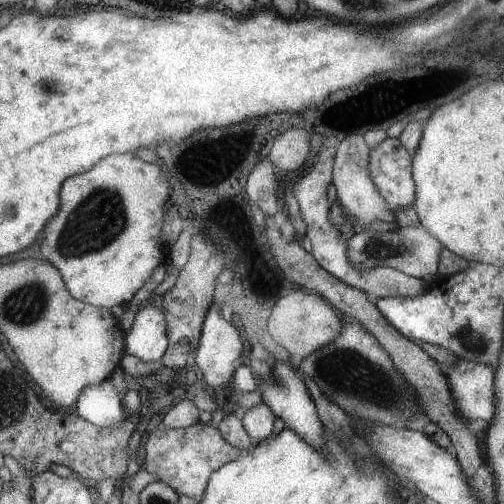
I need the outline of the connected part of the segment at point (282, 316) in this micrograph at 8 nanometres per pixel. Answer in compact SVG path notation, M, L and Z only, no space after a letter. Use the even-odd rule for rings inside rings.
M296 287L296 290L288 292L288 296L281 296L273 303L275 310L271 314L268 332L280 346L290 349L292 358L305 359L320 345L328 344L339 335L341 315L335 312L331 304L321 295L306 294Z

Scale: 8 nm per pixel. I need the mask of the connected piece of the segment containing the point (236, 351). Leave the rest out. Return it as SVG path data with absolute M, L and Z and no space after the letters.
M216 305L209 306L210 310L205 316L202 332L199 338L199 347L195 352L196 358L194 364L197 366L200 380L203 385L210 385L212 388L228 390L230 386L230 378L234 374L234 360L240 356L242 352L242 342L238 336L236 326L228 322L221 313L221 310L216 309Z

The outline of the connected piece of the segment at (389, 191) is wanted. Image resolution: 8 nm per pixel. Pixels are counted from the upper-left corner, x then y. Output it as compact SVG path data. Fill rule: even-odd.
M386 137L378 146L369 149L369 173L377 186L382 198L391 207L394 214L398 210L414 206L416 196L416 186L414 179L414 154L412 154L398 137Z

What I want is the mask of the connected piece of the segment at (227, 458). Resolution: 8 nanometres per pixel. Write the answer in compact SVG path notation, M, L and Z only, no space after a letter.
M154 419L148 424L150 434L145 444L144 468L158 480L173 488L179 496L202 498L211 474L229 462L238 460L245 452L232 446L218 428L195 422L192 426L169 429Z

